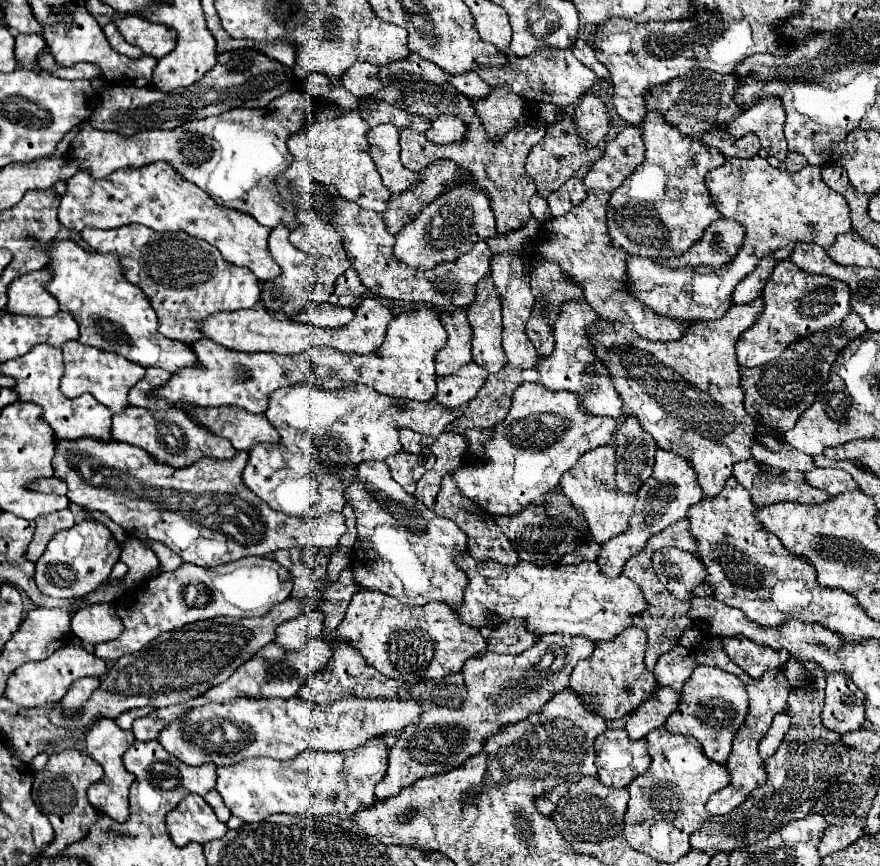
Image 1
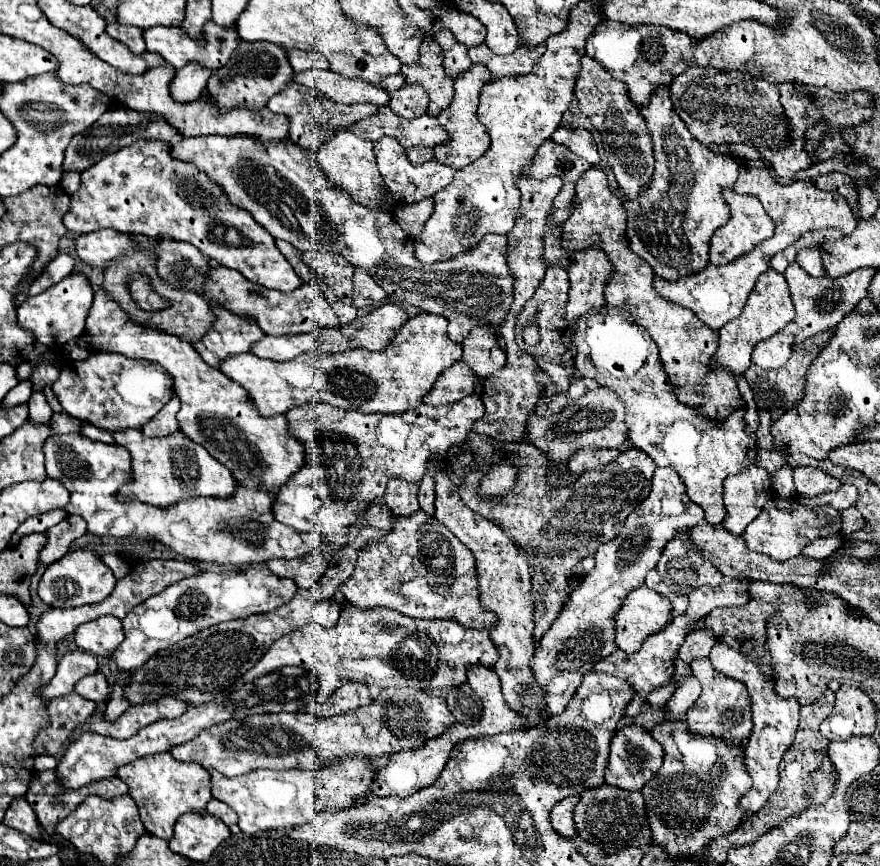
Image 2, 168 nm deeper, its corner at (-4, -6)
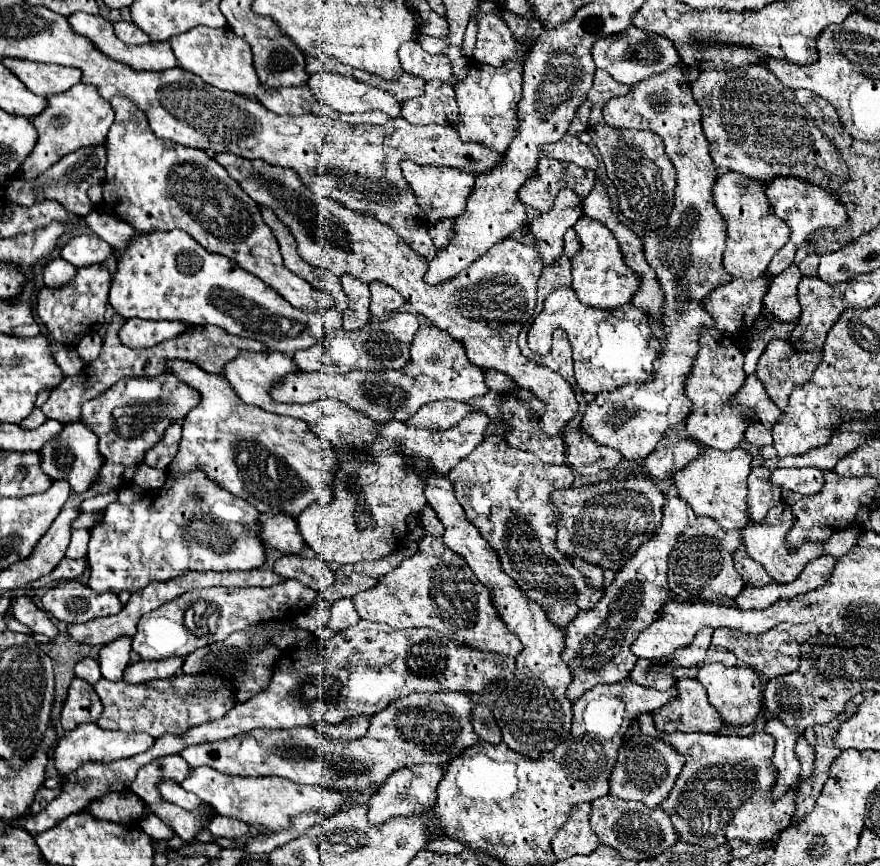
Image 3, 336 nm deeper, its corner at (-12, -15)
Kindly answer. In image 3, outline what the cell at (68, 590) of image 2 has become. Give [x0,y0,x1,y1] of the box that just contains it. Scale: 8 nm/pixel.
[43,579,123,623]

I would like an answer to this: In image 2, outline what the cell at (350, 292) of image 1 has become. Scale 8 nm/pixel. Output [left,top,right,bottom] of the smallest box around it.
[353,270,387,308]

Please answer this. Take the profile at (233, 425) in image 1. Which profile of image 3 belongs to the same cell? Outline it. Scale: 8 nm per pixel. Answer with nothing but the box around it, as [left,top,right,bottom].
[167,359,339,517]

